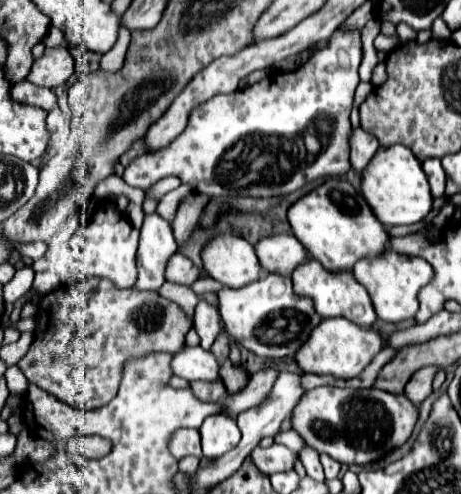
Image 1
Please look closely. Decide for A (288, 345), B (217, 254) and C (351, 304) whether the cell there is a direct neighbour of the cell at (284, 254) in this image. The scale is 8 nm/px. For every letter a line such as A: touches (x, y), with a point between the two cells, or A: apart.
A: touches (278, 274)
B: touches (258, 258)
C: touches (298, 266)

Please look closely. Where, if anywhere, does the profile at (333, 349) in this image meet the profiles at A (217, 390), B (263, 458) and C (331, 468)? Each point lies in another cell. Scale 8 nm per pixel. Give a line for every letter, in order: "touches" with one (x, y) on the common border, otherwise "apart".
A: apart
B: apart
C: apart

